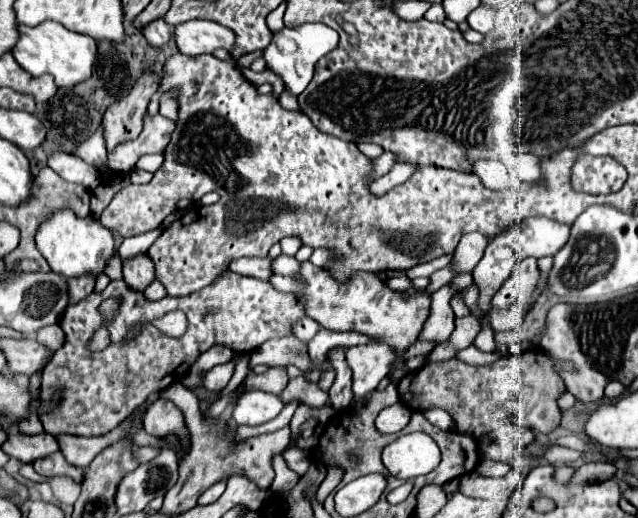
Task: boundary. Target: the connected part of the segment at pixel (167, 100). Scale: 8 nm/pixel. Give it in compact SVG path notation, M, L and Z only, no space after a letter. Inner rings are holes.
M168 89L160 95L160 115L176 121L178 119L178 91Z

